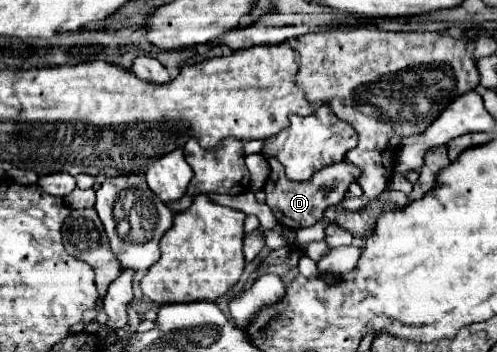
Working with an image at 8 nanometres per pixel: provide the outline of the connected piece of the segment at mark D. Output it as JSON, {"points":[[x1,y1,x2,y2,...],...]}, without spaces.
{"points":[[275,157,269,159,269,165,271,165,271,175,269,175,269,181,263,187,263,191,267,195,267,205,271,205,277,221,281,225,289,227,289,229,309,227,309,225,315,225,317,221,321,221,323,213,329,207,333,207,335,203,339,203,347,195,349,185,355,183,361,177,361,169,359,167,355,167,349,161,341,161,341,163,335,163,335,165,319,169,305,183,293,183,293,181,289,181,285,177,285,169,283,169,283,165]]}

